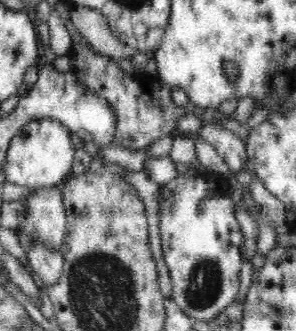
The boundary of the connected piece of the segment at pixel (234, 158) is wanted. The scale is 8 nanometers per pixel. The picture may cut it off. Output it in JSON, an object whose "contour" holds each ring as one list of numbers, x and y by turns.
{"contour":[[203,121,203,126,197,132,196,138,205,139,217,149,217,153,227,163,232,175,241,170,249,171,245,166,248,160,246,144,241,137,228,128,215,122]]}

